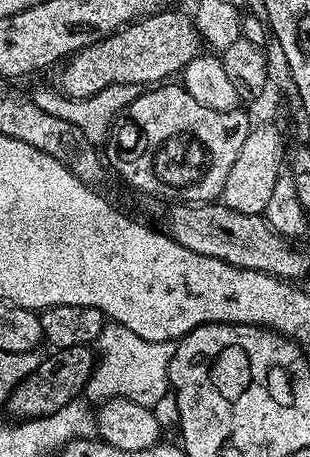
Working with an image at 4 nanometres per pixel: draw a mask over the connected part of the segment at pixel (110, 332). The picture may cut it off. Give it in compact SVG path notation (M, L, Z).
M109 322L105 326L104 332L100 334L98 362L95 364L95 371L92 372L87 385L83 389L83 398L92 405L99 405L110 399L129 399L143 407L155 408L156 403L163 401L164 394L169 394L168 370L175 351L175 342L155 343L154 341L146 341L142 337L138 337L138 333L132 333L130 329L123 327L121 323Z

